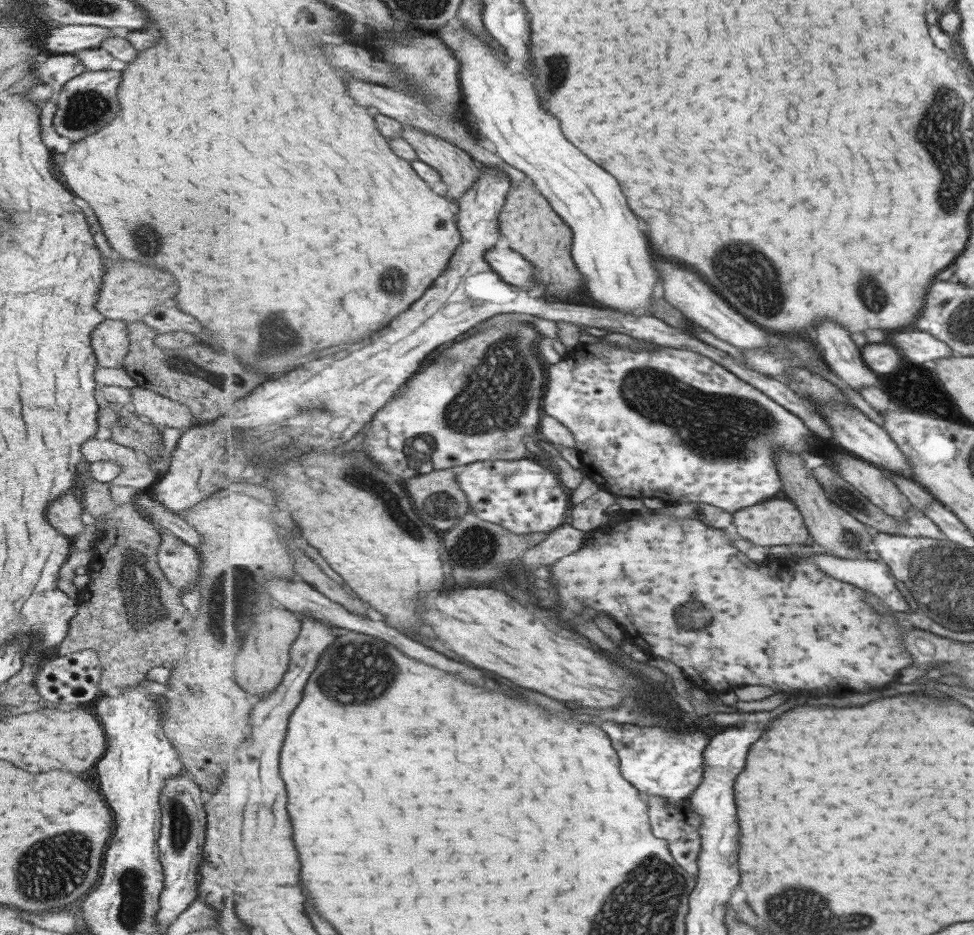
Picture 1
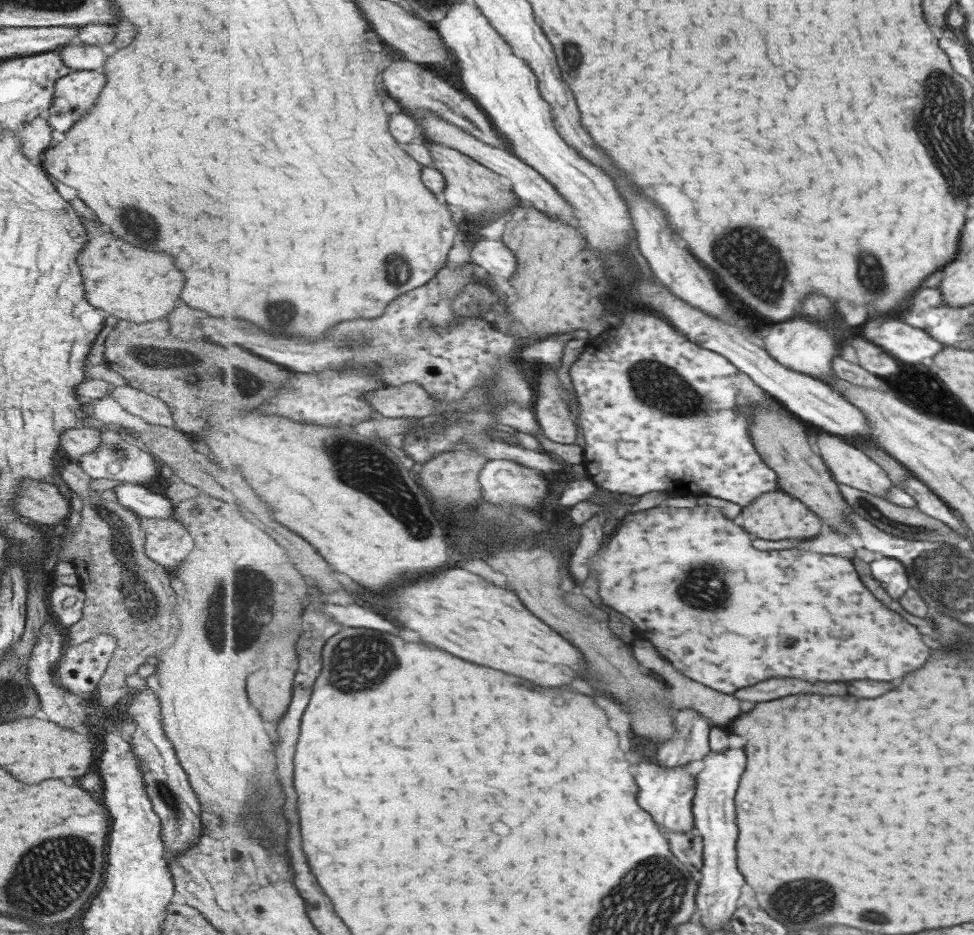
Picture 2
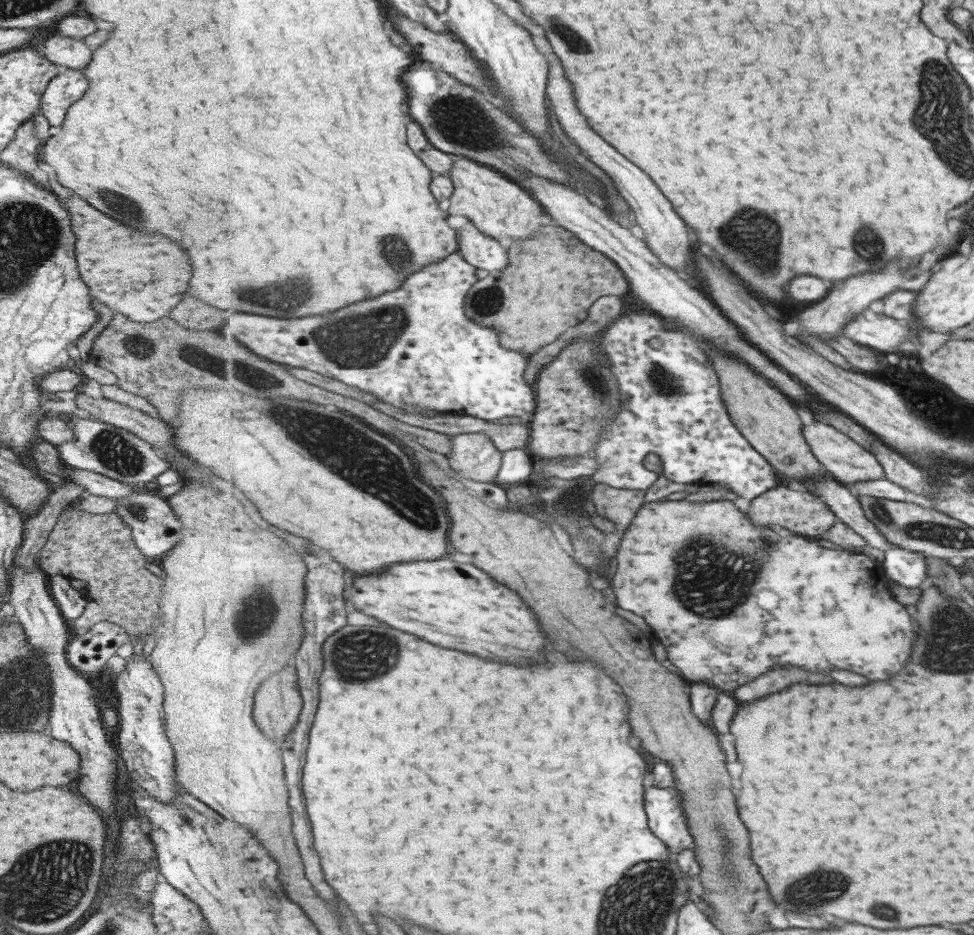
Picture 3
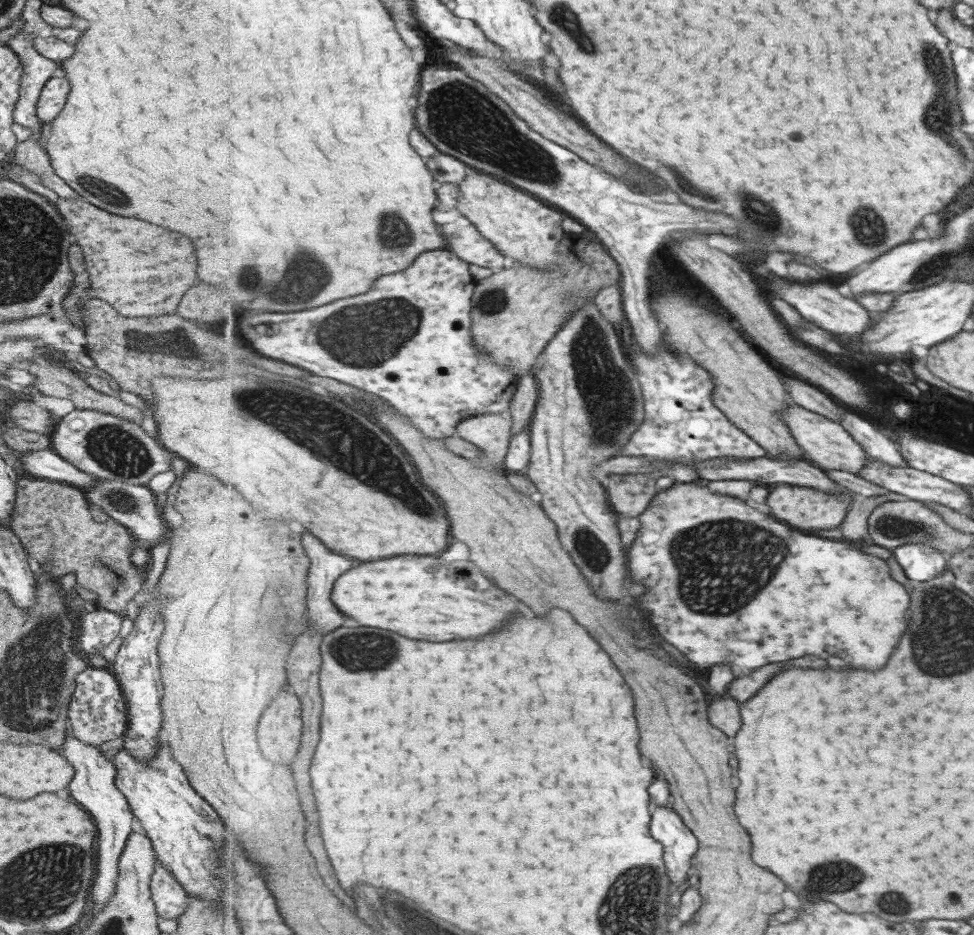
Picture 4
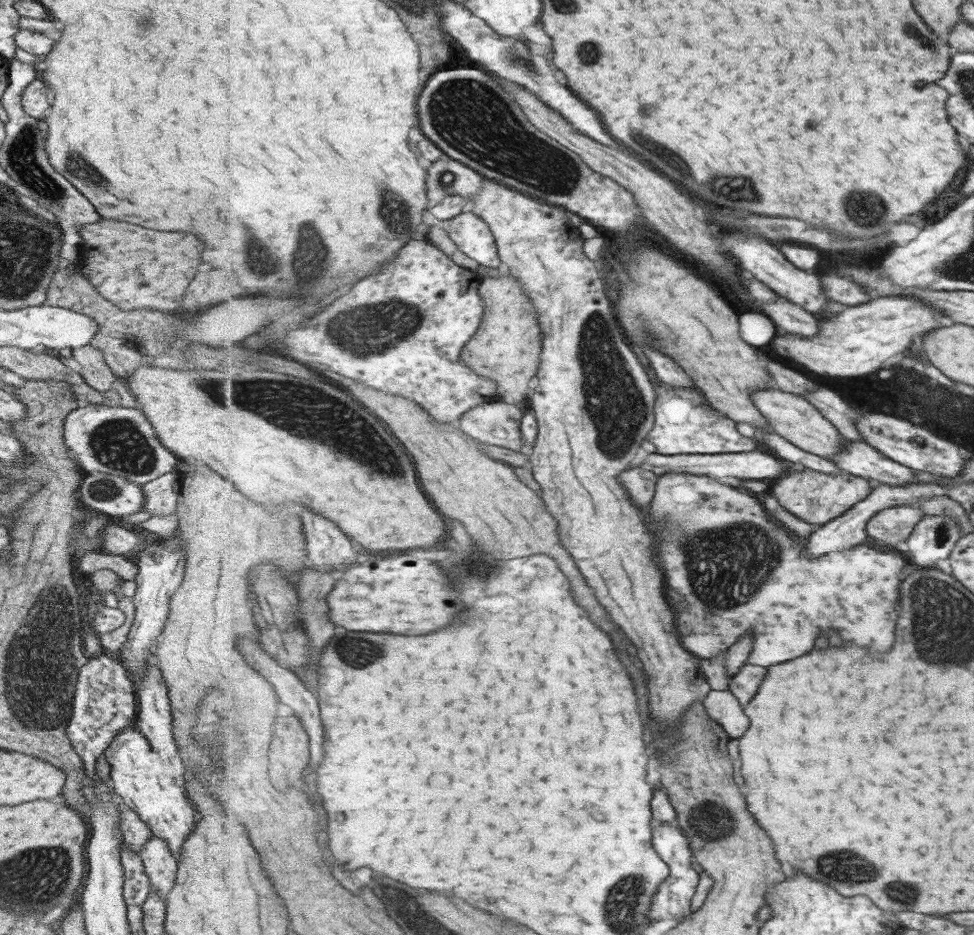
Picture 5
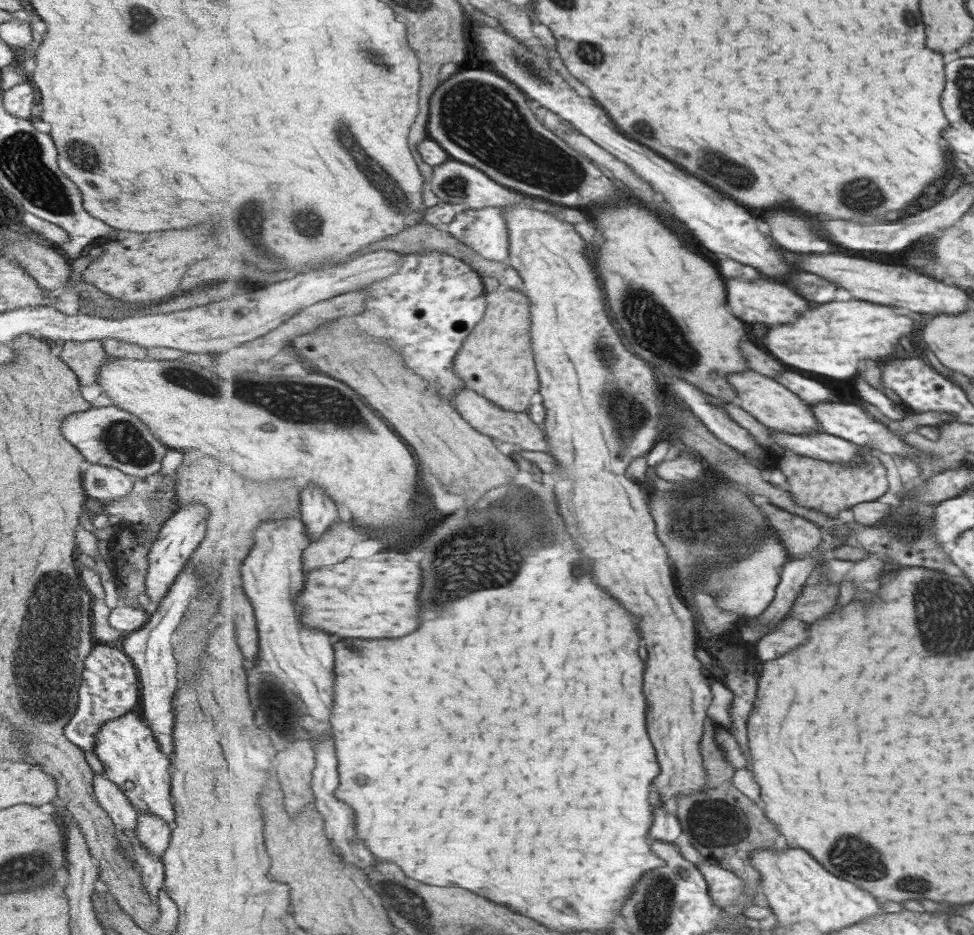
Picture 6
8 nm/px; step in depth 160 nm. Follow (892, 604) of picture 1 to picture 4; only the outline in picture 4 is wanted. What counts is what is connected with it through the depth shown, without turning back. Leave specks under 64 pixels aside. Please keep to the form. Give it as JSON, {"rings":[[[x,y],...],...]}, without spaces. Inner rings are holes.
{"rings":[[[905,544],[891,550],[895,562],[904,570],[907,578],[915,582],[923,582],[933,577],[939,577],[947,568],[947,554],[935,552],[929,546],[920,544]]]}

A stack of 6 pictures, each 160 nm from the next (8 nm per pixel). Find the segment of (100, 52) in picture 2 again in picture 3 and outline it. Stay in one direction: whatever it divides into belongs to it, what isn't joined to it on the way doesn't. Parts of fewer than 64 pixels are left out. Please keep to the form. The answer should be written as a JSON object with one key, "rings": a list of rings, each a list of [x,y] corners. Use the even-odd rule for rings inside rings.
{"rings":[[[56,33],[49,35],[43,41],[41,52],[49,63],[73,70],[83,70],[93,56],[93,52],[82,39]]]}

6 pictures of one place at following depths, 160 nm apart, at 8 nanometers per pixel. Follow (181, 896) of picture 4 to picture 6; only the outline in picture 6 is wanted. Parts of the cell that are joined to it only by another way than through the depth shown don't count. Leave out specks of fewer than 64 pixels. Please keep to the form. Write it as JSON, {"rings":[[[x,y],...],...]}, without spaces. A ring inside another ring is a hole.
{"rings":[[[137,810],[136,813],[136,827],[134,828],[136,839],[141,847],[160,860],[160,856],[169,844],[171,828],[158,816]]]}

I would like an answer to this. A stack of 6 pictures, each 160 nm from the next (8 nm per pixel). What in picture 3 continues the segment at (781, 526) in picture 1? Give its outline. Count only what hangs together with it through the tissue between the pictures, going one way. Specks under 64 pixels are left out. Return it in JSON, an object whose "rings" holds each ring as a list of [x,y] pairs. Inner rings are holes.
{"rings":[[[784,482],[773,488],[773,490],[768,490],[763,496],[754,498],[751,501],[749,516],[753,516],[755,524],[770,527],[777,524],[775,528],[783,526],[783,528],[801,536],[825,534],[825,532],[831,531],[833,525],[839,521],[836,512],[833,512],[833,509],[822,497]]]}

